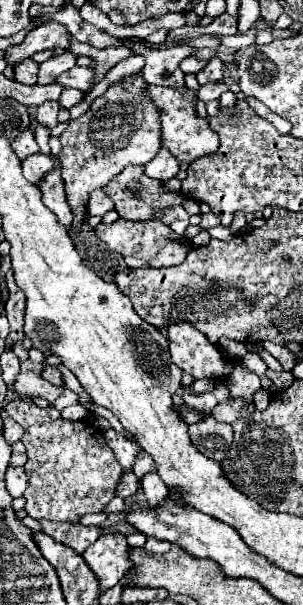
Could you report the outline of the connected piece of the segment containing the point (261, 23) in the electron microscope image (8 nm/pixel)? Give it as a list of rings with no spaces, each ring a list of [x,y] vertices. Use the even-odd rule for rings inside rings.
[[[260,18],[255,26],[246,34],[236,34],[233,36],[219,36],[221,38],[221,44],[234,49],[246,48],[255,45],[256,33],[260,30],[265,30],[267,23],[263,18]]]

